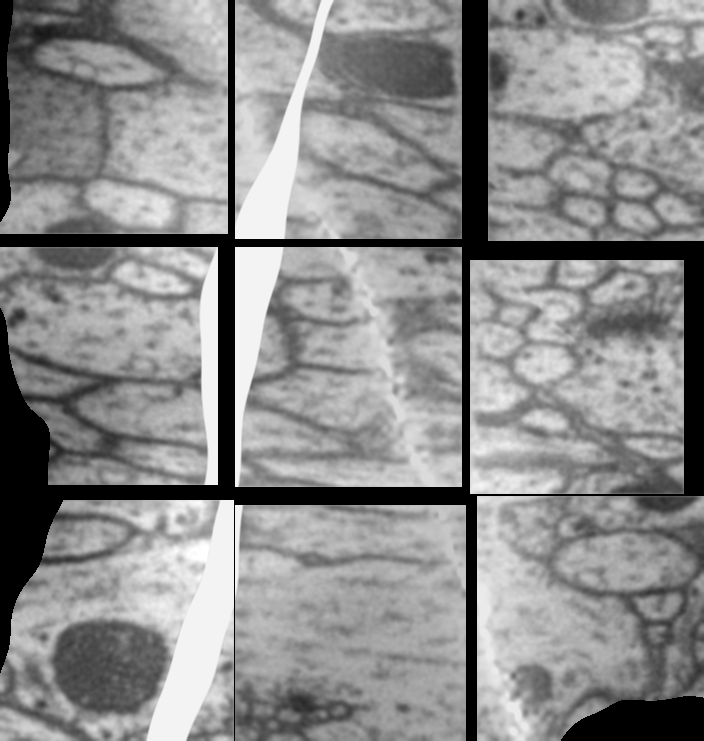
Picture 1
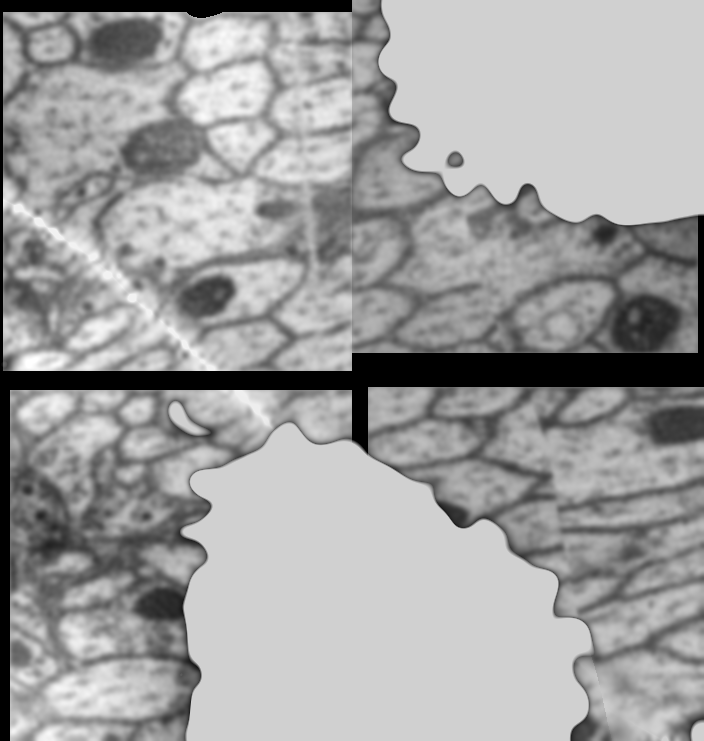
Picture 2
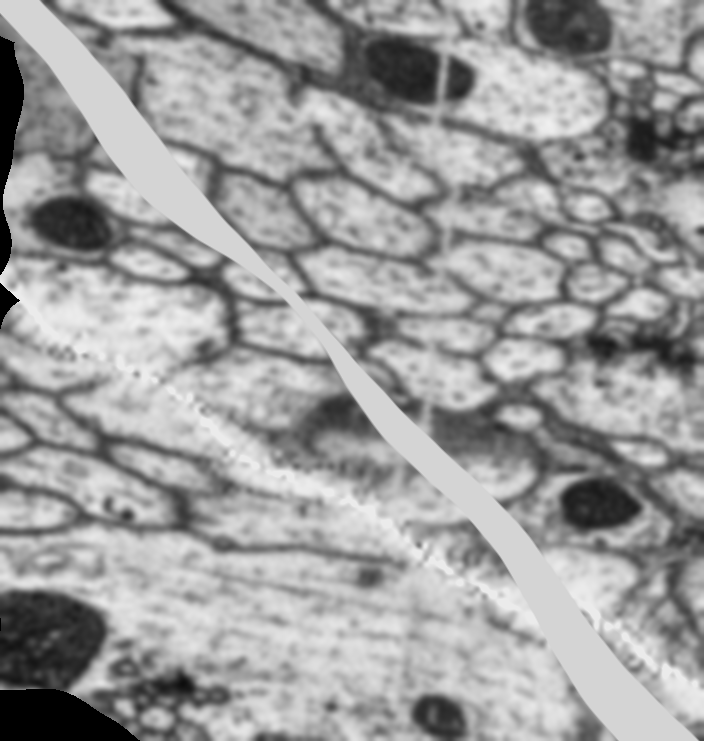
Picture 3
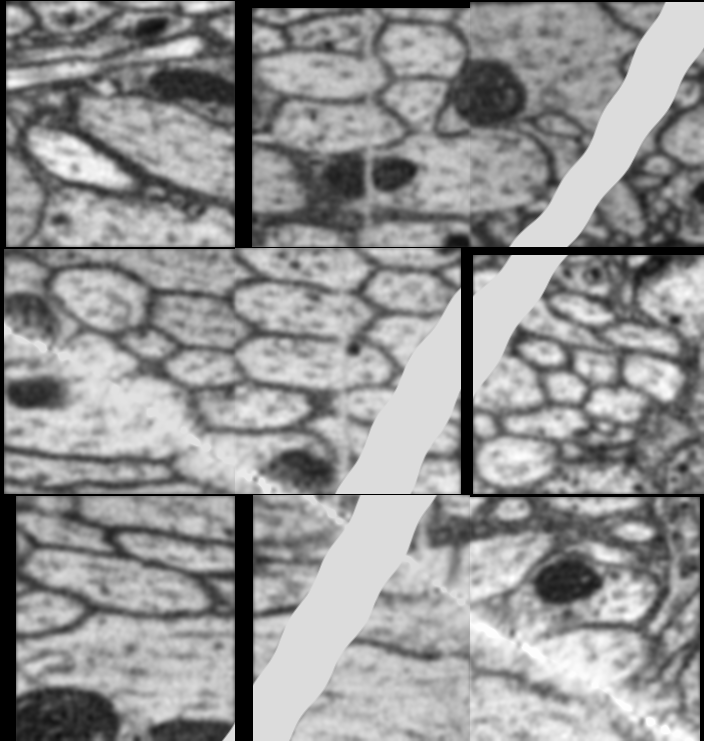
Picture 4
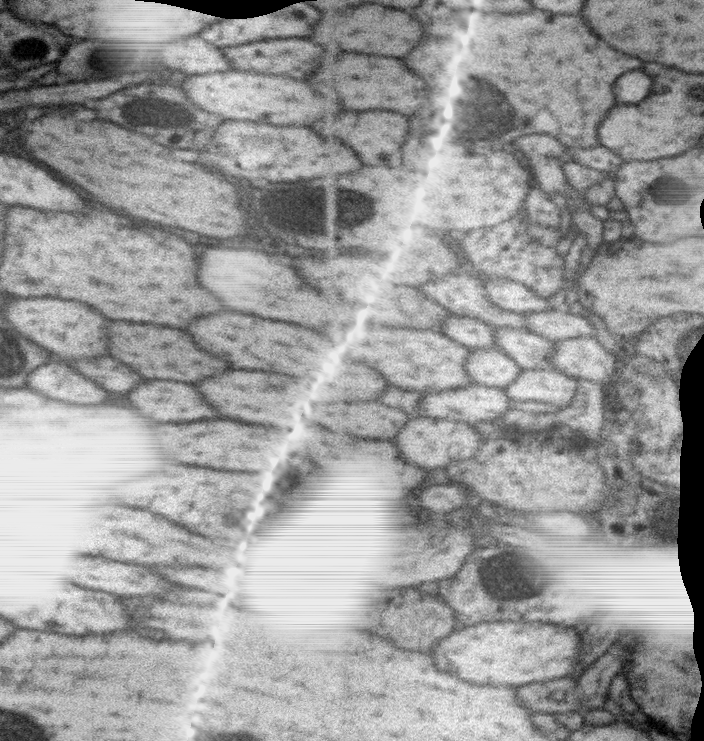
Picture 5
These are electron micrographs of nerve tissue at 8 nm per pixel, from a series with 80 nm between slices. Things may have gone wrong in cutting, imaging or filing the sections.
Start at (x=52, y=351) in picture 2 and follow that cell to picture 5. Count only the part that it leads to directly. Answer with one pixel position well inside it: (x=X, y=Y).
(x=556, y=325)

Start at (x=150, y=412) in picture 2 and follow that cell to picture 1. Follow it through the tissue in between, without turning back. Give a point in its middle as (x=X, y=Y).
(x=578, y=268)

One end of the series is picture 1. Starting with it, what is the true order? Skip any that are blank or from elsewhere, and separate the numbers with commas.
1, 3, 5, 4, 2

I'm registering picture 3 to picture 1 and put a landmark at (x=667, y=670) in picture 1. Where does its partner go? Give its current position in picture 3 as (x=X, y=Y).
(x=571, y=728)

